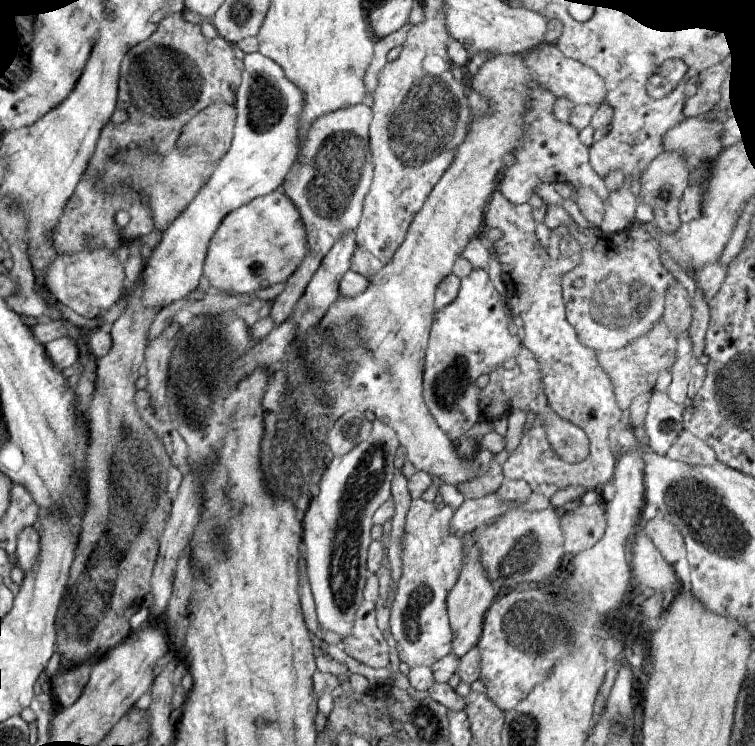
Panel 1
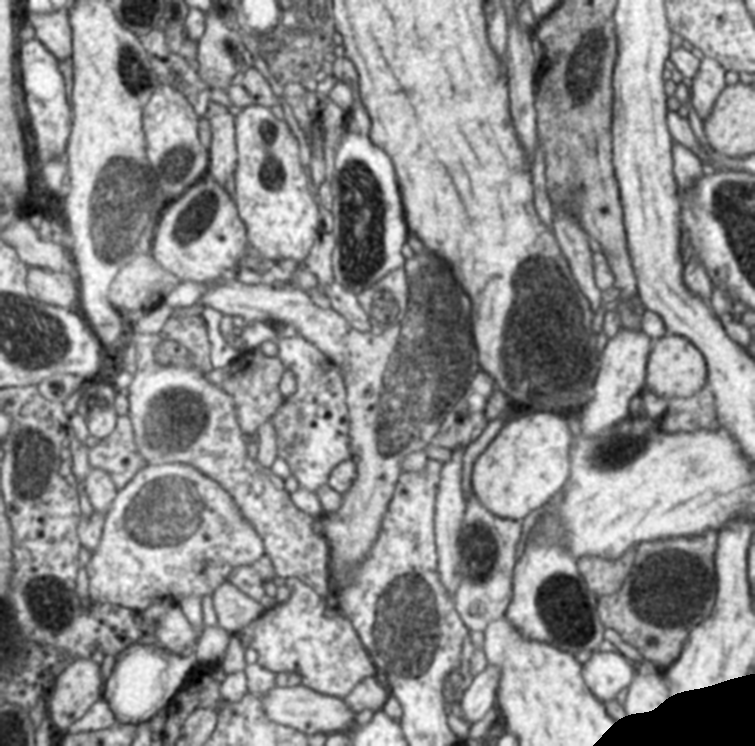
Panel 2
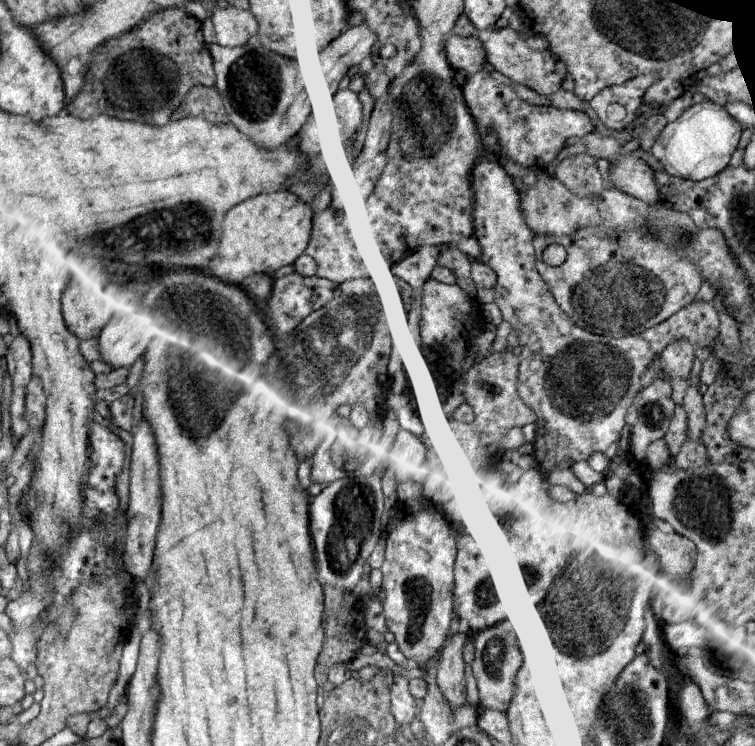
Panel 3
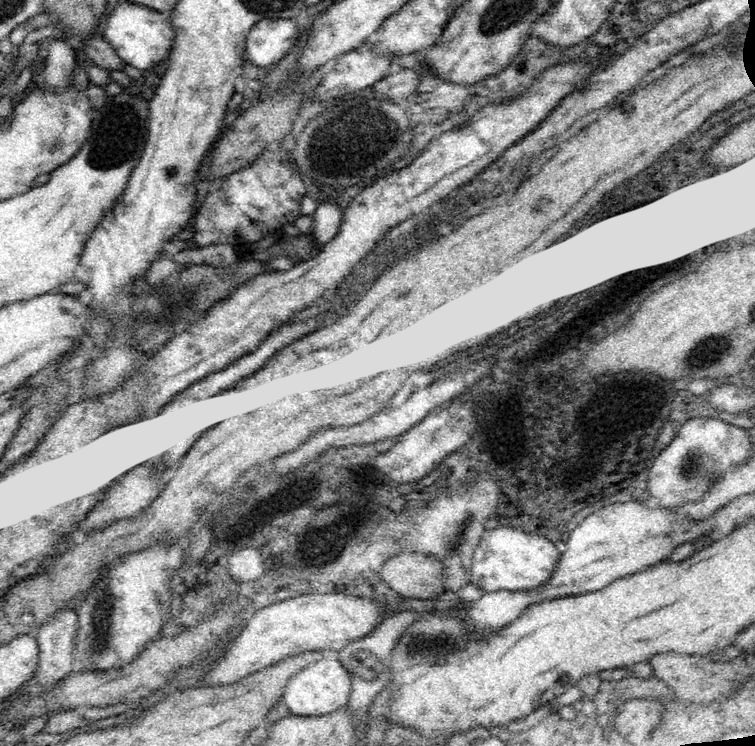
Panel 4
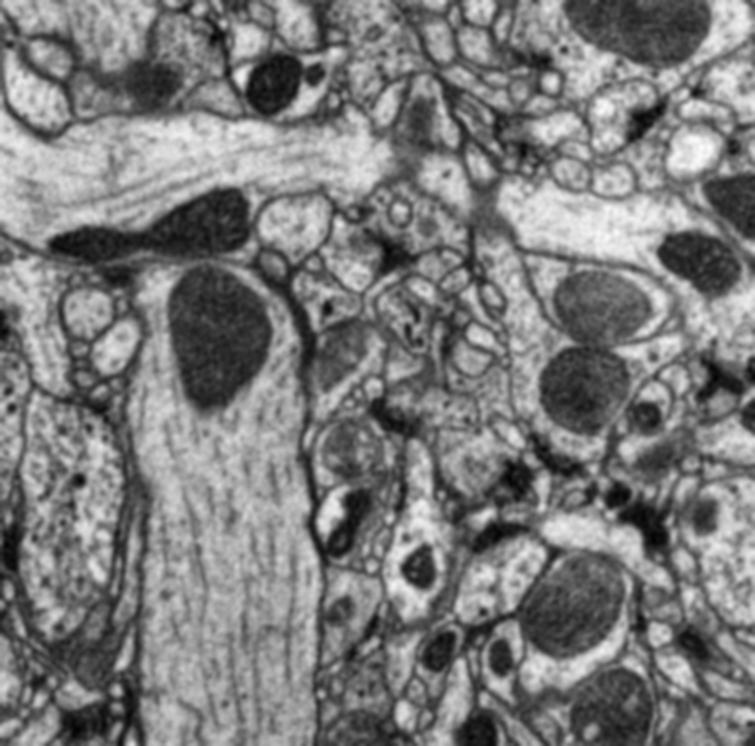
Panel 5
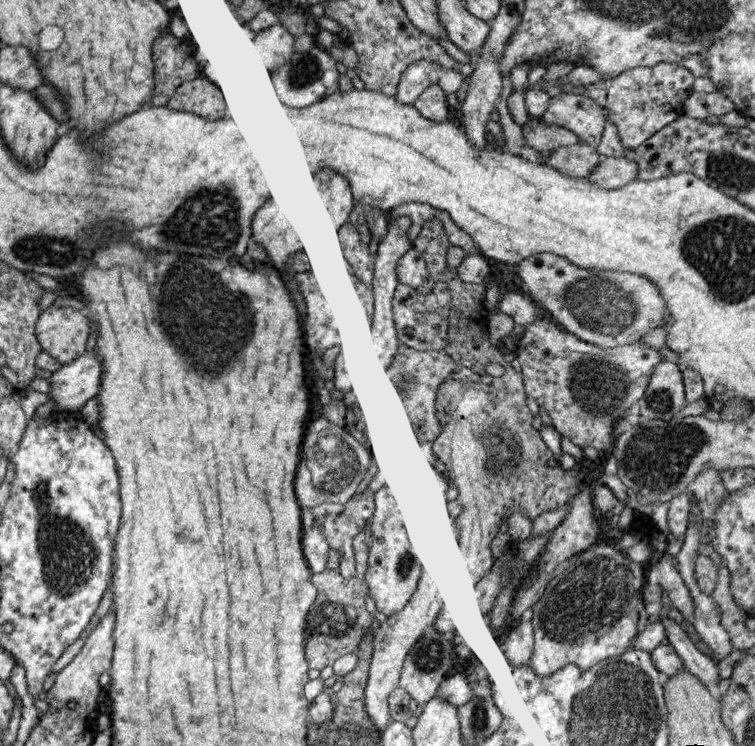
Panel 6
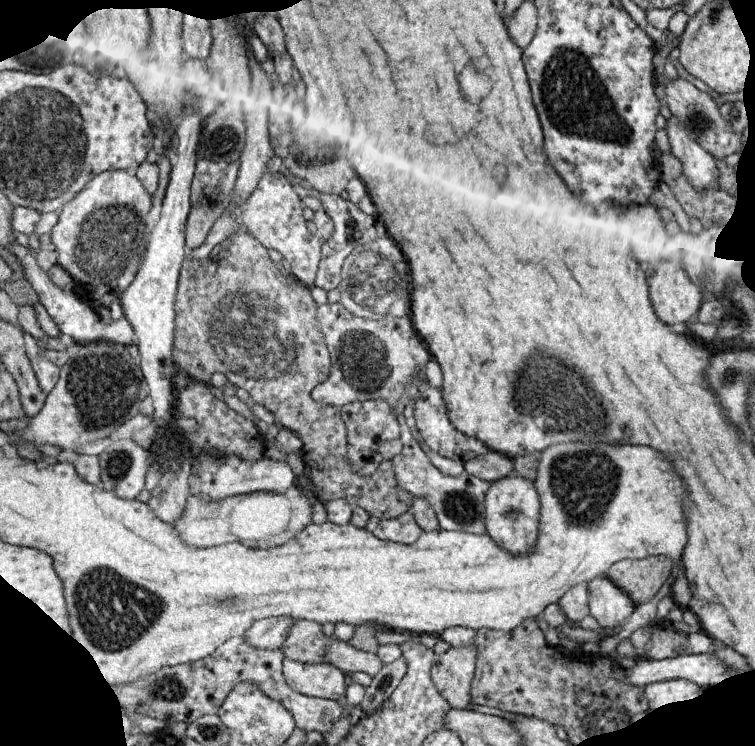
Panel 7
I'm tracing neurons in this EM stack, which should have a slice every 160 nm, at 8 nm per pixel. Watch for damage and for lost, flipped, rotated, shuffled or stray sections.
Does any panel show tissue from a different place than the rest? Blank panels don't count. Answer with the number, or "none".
4

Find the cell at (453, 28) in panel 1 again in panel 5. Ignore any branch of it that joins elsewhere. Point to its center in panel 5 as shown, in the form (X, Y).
(479, 8)

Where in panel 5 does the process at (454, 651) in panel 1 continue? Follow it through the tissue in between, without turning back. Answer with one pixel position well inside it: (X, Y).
(438, 745)

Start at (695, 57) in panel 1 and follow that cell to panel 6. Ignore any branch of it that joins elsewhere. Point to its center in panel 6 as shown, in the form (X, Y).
(580, 11)

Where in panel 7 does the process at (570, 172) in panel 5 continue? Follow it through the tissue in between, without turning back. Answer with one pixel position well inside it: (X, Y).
(305, 642)

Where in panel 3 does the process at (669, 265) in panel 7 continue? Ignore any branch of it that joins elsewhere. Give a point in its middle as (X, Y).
(89, 309)

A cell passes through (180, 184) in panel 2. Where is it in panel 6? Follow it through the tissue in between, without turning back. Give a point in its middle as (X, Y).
(517, 644)

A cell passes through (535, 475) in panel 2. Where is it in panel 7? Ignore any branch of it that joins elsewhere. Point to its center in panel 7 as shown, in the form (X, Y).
(512, 511)

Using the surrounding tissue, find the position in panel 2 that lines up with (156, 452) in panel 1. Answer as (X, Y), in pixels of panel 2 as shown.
(567, 233)

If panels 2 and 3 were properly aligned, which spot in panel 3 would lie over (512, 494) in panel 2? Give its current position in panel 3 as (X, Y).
(267, 218)

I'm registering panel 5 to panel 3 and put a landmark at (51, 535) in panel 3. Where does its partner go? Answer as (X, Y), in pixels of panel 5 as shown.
(52, 529)

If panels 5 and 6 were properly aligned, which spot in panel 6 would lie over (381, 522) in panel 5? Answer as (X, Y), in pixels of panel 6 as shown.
(363, 530)

